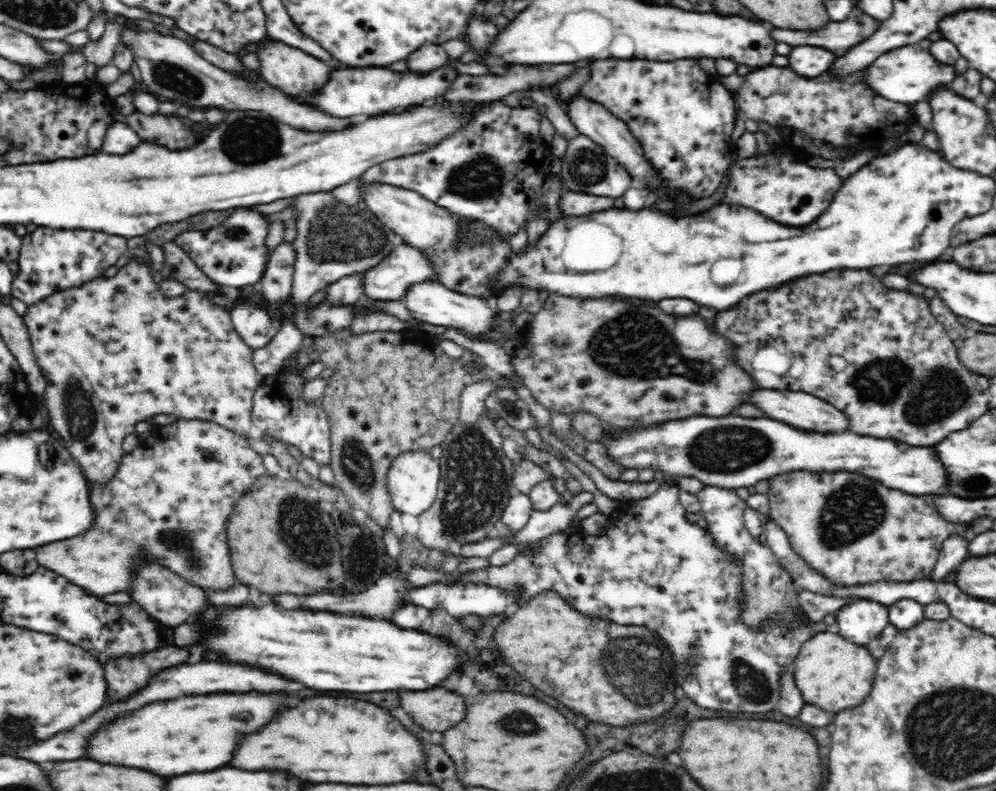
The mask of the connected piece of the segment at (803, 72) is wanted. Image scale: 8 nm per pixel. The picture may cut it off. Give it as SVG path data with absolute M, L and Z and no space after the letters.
M798 46L792 48L788 58L790 58L789 64L792 71L803 77L814 78L827 72L828 62L832 62L832 58L836 56L824 48Z

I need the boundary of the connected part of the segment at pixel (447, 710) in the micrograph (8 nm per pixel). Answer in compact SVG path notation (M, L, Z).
M432 688L422 692L404 690L400 692L400 702L402 702L402 708L414 718L414 722L428 732L448 730L448 726L452 726L452 722L460 722L460 714L464 714L464 698L446 688Z

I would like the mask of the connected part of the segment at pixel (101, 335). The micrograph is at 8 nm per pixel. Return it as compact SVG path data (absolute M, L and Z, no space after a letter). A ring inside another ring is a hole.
M129 258L128 263L119 269L115 276L94 278L83 286L51 294L43 301L28 305L27 311L23 315L24 324L30 333L34 357L36 357L36 362L39 364L42 374L45 374L49 380L49 386L46 387L42 396L46 410L50 415L52 430L56 430L60 434L64 446L67 446L68 452L81 467L87 479L94 479L94 481L109 479L117 470L117 464L120 463L121 456L124 454L124 450L122 450L124 438L134 432L138 422L146 421L147 418L156 416L156 414L172 414L178 419L198 419L219 423L220 426L238 431L239 434L246 437L250 436L250 430L252 430L253 394L258 384L267 376L260 375L259 371L255 369L252 359L255 351L243 341L235 329L235 323L232 322L227 307L217 303L220 302L218 296L210 298L209 295L200 291L188 290L182 295L167 296L161 288L158 288L158 285L154 284L152 277L150 265L140 264L140 261Z

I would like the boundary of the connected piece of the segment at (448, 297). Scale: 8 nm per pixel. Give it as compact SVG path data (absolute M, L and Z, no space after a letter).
M432 280L410 284L406 288L406 294L403 294L402 297L406 300L406 308L418 321L428 322L434 326L446 326L446 328L458 331L462 330L464 334L470 334L476 338L482 338L488 330L494 330L494 324L497 324L499 320L498 308L494 306L493 302L481 300L480 297L459 294L438 282L432 282Z

